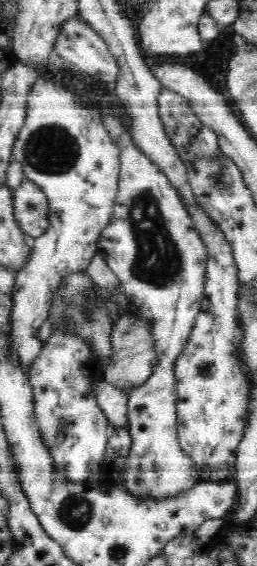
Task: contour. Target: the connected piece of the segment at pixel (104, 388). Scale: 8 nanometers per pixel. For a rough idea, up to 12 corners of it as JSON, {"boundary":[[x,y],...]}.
{"boundary":[[107,382],[96,384],[95,397],[111,428],[129,419],[127,392]]}

